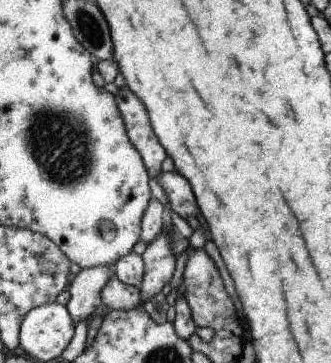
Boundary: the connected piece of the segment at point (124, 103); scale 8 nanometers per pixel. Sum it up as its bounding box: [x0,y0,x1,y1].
[116,87,167,178]

